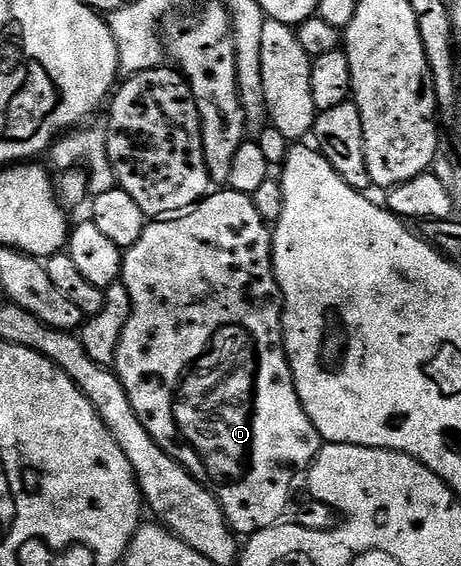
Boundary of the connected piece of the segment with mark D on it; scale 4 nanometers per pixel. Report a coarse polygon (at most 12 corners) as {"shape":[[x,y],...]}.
{"shape":[[228,187],[124,250],[115,372],[220,503],[278,524],[323,438],[273,234]]}

